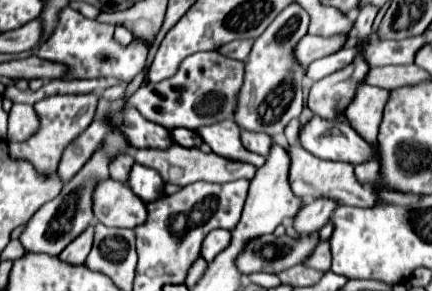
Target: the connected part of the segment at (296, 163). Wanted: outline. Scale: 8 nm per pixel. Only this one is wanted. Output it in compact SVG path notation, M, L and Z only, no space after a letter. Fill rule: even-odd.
M289 147L289 153L291 153L289 183L291 183L291 189L297 197L313 197L313 199L325 197L325 199L333 199L341 205L353 205L353 207L369 207L377 201L377 197L373 197L371 189L361 185L355 179L353 165L319 159L315 155L311 155L309 151L305 151L303 147Z

